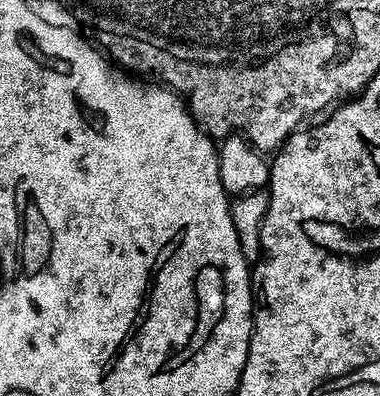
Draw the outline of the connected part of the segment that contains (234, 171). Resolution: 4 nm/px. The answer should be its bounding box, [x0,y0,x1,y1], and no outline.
[217,133,271,264]

